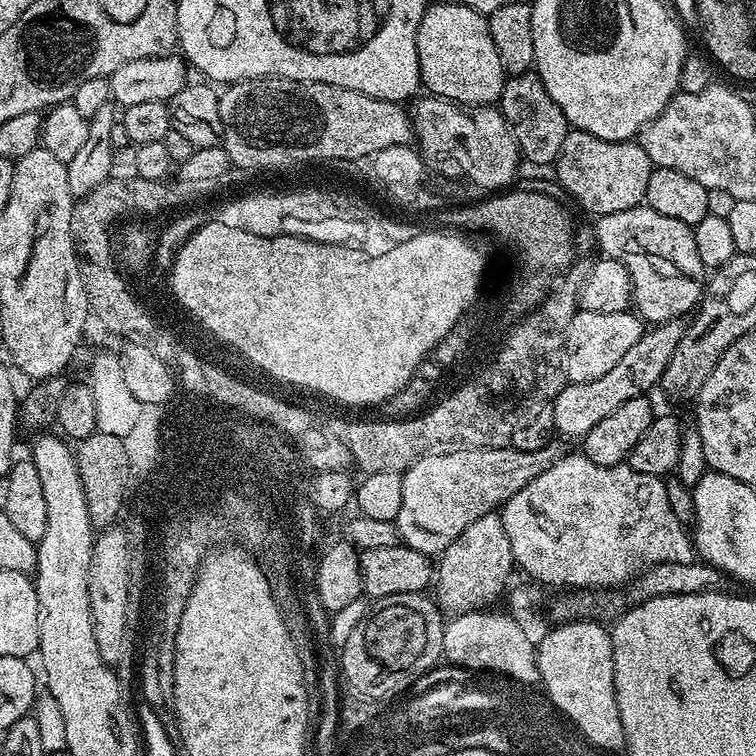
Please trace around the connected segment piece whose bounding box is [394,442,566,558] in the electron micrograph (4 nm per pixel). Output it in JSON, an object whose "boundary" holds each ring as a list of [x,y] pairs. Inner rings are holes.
{"boundary":[[[549,442],[545,448],[539,448],[533,452],[518,450],[514,447],[506,448],[479,448],[478,450],[458,450],[450,454],[434,454],[426,458],[418,458],[402,473],[402,506],[394,521],[397,537],[402,541],[404,547],[418,550],[422,555],[429,558],[439,557],[441,552],[449,548],[454,541],[470,526],[470,522],[478,522],[487,512],[496,512],[522,486],[534,482],[538,474],[550,470],[565,456],[566,448],[557,442]]]}

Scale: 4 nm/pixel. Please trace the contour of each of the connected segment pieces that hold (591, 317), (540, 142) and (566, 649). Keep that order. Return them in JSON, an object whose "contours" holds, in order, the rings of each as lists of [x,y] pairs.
{"contours":[[[[632,310],[616,313],[578,311],[568,323],[564,342],[563,366],[567,383],[594,382],[602,378],[602,374],[610,371],[645,331],[645,321]]],[[[529,70],[507,77],[498,107],[516,139],[521,157],[536,166],[553,165],[560,156],[562,143],[568,137],[570,125],[561,107],[550,98],[540,76],[534,70]]],[[[581,618],[557,623],[536,644],[536,665],[541,671],[542,682],[546,691],[552,691],[552,697],[559,702],[569,714],[569,719],[582,725],[580,736],[589,745],[600,748],[625,747],[624,727],[622,718],[618,714],[618,702],[614,690],[614,646],[612,645],[611,631],[592,618]]]]}

